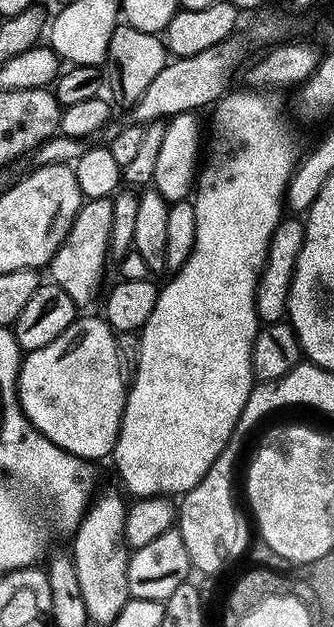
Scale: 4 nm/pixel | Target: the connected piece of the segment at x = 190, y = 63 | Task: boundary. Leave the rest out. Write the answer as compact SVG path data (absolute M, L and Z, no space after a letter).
M240 36L228 37L214 47L206 47L206 51L198 51L198 55L169 60L164 69L158 71L158 76L150 82L150 87L142 91L142 99L138 99L130 107L131 120L137 125L145 126L150 121L164 121L179 113L195 114L198 109L207 110L215 106L229 92L228 83L248 57L248 41Z

